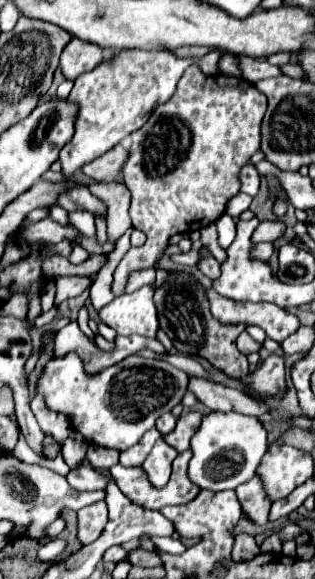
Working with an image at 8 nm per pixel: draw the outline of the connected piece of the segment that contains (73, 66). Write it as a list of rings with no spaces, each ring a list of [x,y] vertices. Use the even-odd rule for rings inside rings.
[[[74,37],[60,55],[60,69],[66,79],[74,81],[78,75],[92,71],[92,67],[96,67],[102,59],[104,59],[102,47]]]

